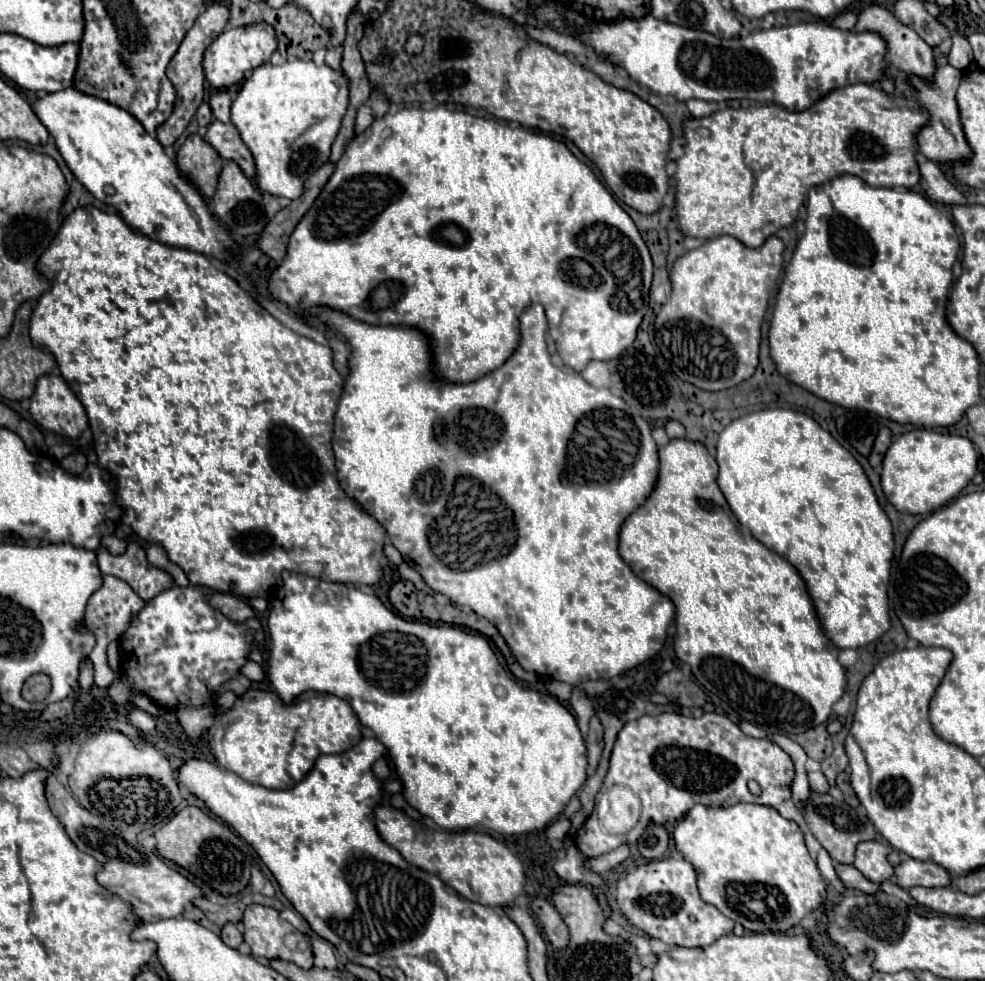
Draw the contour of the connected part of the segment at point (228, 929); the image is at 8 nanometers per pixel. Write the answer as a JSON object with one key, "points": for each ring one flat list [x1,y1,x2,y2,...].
{"points":[[227,923,227,925,223,927,223,931,221,931,221,939,223,939,229,947,237,949,237,947,243,943,243,933,241,933,239,925,235,925,235,923]]}

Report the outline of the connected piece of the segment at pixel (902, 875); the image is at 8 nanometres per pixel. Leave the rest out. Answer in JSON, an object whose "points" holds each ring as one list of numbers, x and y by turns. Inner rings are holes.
{"points":[[905,859,901,865,895,867,895,877,903,889,911,889,915,885,951,887,951,875,933,861]]}

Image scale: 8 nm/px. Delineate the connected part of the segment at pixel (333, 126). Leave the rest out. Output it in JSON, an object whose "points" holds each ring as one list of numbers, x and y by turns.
{"points":[[287,61,283,65,265,63,257,67,247,79,233,101,231,123,239,129,241,139,251,149,257,165,257,183,263,191,275,197,297,199,303,193,303,183,329,161,331,145,341,129,343,115,349,107,349,79,343,71,335,71,329,65,317,67,313,61]]}

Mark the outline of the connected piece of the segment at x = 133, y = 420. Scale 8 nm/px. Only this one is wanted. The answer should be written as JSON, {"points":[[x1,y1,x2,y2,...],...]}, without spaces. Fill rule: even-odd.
{"points":[[79,207,65,219,57,239,41,255,37,269,51,281,51,291,39,299,33,311,29,327,31,341,37,349,55,355,61,375,81,399,93,431,99,465,113,471,113,477,117,479,117,503,125,507,123,523,131,525,143,541,163,545,169,559,185,571,193,585,233,593,245,599,269,597,277,587,281,587,281,573,285,569,337,583,375,585,381,581,381,559,385,557,383,547,387,531,377,519,349,499,337,481,331,435,333,411,337,409,337,395,341,395,343,379,333,367,331,347,319,345,285,327,255,303,227,273,215,269,205,255,165,247,131,229,119,215,107,215,95,207],[57,281,65,281,65,287,59,291,55,289]]}

